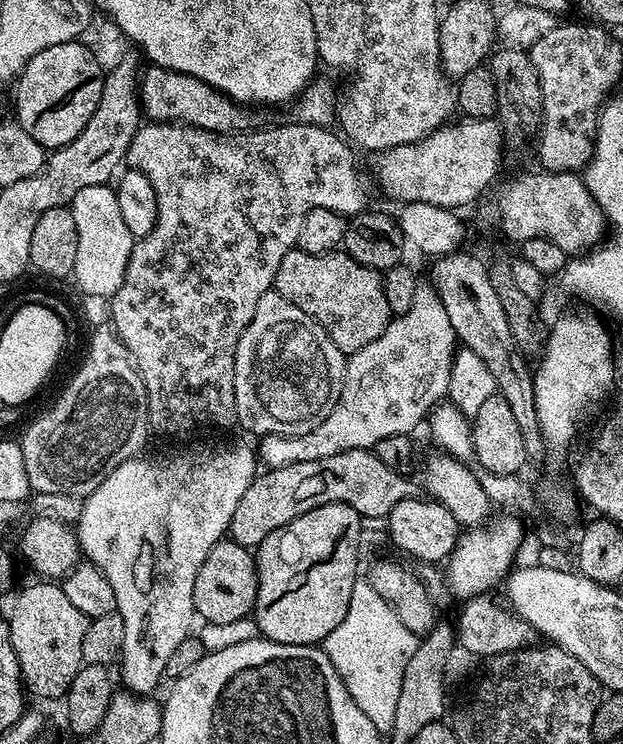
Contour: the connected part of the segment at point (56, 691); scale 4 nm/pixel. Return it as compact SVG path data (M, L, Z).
M36 583L40 584L26 585L13 598L6 619L25 689L44 700L56 700L59 696L60 699L67 697L74 674L85 665L82 637L86 634L90 617L70 603L59 583Z

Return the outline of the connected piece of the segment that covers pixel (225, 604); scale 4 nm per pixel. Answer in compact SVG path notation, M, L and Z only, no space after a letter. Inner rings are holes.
M231 538L220 540L206 554L206 562L194 578L196 616L210 623L238 622L253 615L256 606L256 558L249 549L235 544Z

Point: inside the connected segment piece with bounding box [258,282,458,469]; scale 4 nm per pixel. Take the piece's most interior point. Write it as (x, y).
(390, 386)

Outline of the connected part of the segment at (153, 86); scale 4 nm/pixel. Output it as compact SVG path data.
M148 66L139 77L138 91L143 115L158 124L189 124L202 130L225 134L243 132L253 127L252 116L248 113L251 111L247 107L237 104L225 92L219 92L214 86L190 74Z

